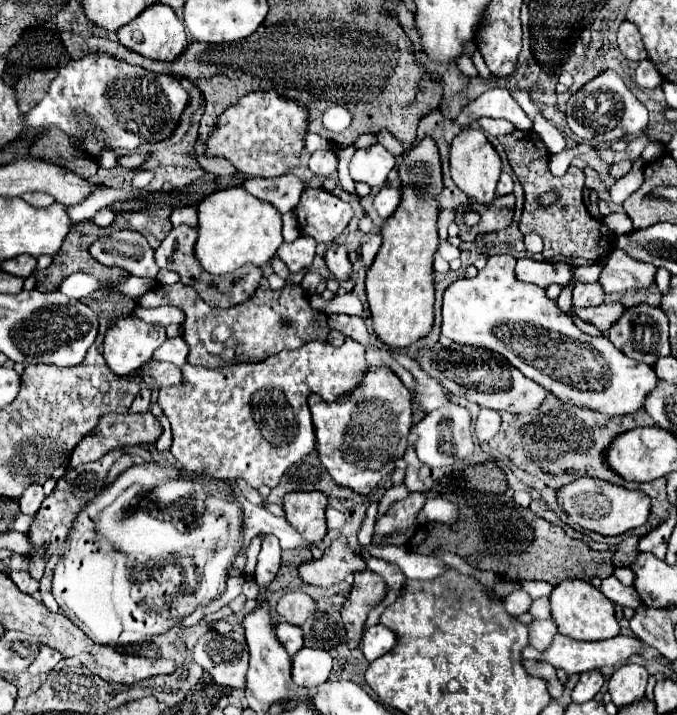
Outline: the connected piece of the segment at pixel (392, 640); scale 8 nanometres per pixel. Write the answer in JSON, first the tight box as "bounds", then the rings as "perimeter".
{"bounds":[362,625,398,661],"perimeter":[[[374,625],[368,627],[364,631],[364,639],[362,639],[362,653],[368,661],[374,661],[378,657],[382,657],[384,653],[388,653],[394,645],[396,645],[398,637],[396,633],[392,633],[392,629],[384,627],[384,625]]]}

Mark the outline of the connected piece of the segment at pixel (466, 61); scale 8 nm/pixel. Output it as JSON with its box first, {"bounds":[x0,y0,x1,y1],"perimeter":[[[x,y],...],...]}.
{"bounds":[458,43,478,77],"perimeter":[[[474,43],[468,45],[468,49],[464,49],[464,57],[460,57],[460,61],[458,61],[458,69],[460,69],[466,77],[476,77],[476,75],[478,75],[476,67],[474,67],[474,63],[472,63],[472,59],[470,59],[470,55],[472,55],[474,49],[476,49]]]}

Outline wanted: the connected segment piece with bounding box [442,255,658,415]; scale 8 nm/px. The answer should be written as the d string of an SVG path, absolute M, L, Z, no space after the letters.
M492 255L488 257L486 267L478 271L474 279L458 279L452 285L448 285L442 307L442 335L446 335L458 345L492 349L492 353L502 355L522 375L530 377L532 381L536 381L568 405L594 409L604 415L636 413L644 405L648 393L652 393L652 389L658 383L654 369L620 353L608 337L592 337L588 333L582 333L574 325L574 321L564 311L560 311L556 301L546 297L544 287L520 281L514 273L514 265L516 259L512 255Z

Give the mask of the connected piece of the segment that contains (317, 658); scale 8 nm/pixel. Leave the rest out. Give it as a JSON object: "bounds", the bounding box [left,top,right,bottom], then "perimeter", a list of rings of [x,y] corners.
{"bounds":[292,649,332,687],"perimeter":[[[300,649],[292,659],[292,679],[300,687],[322,685],[332,671],[332,655],[324,649]]]}

